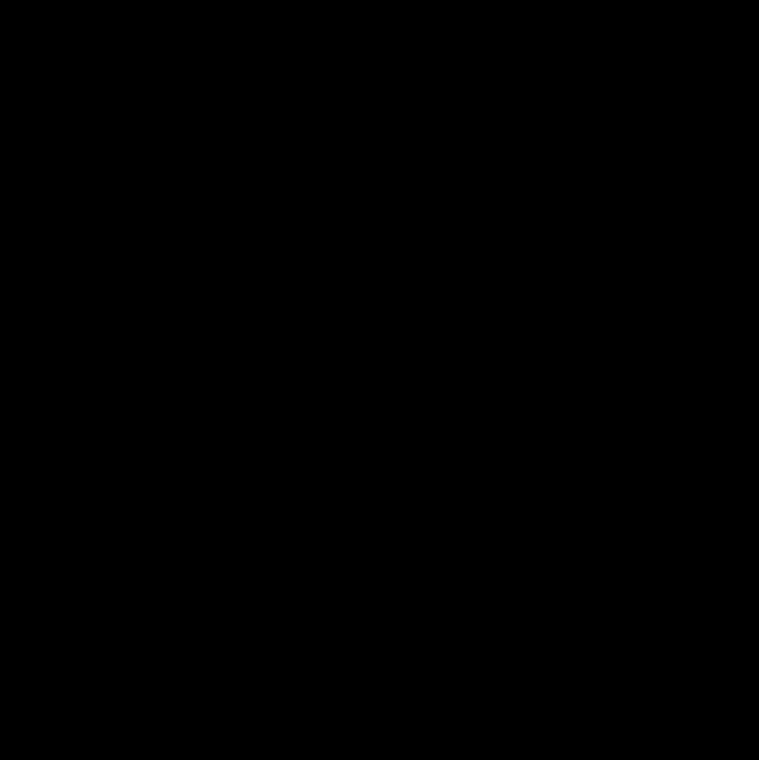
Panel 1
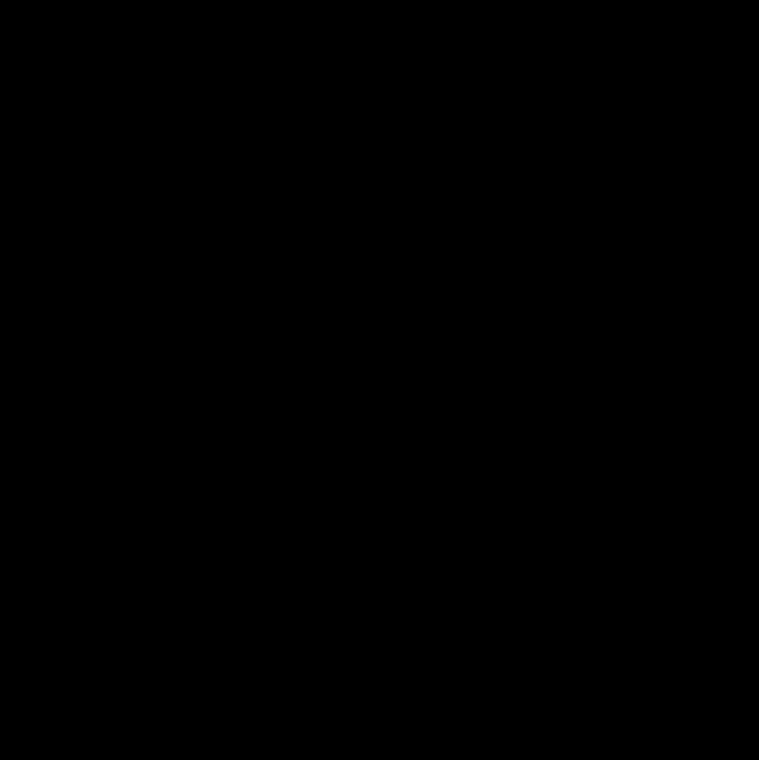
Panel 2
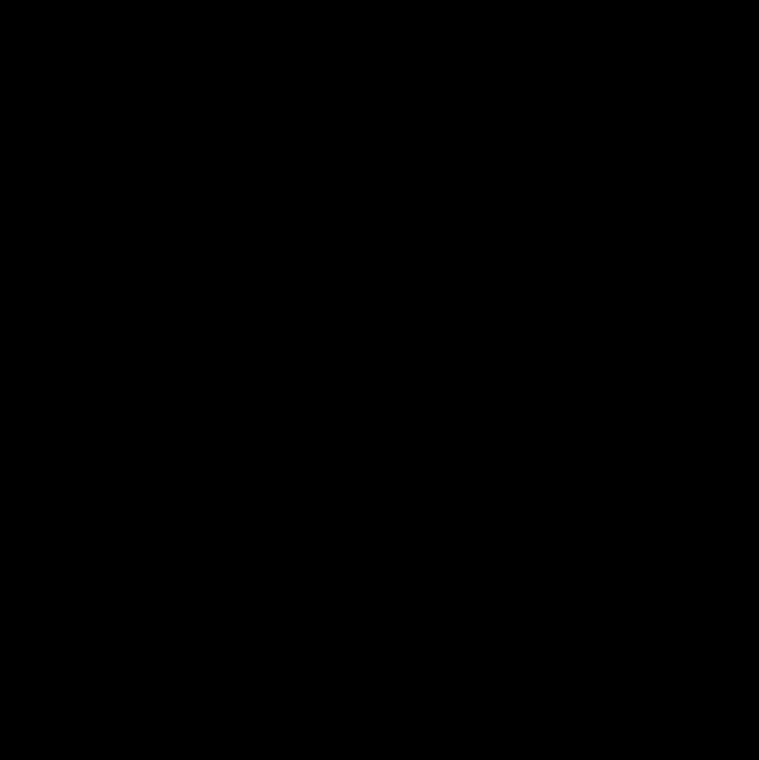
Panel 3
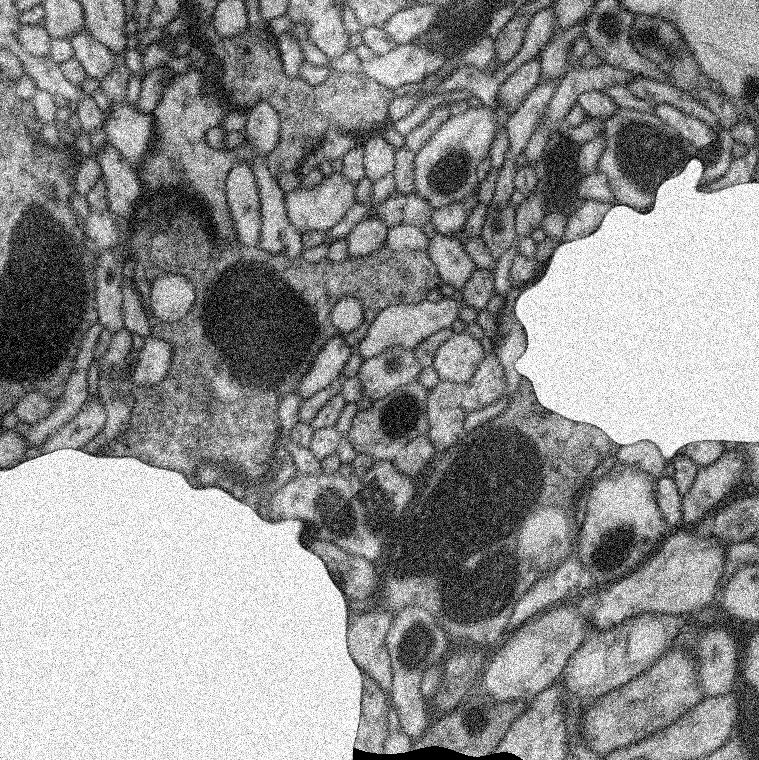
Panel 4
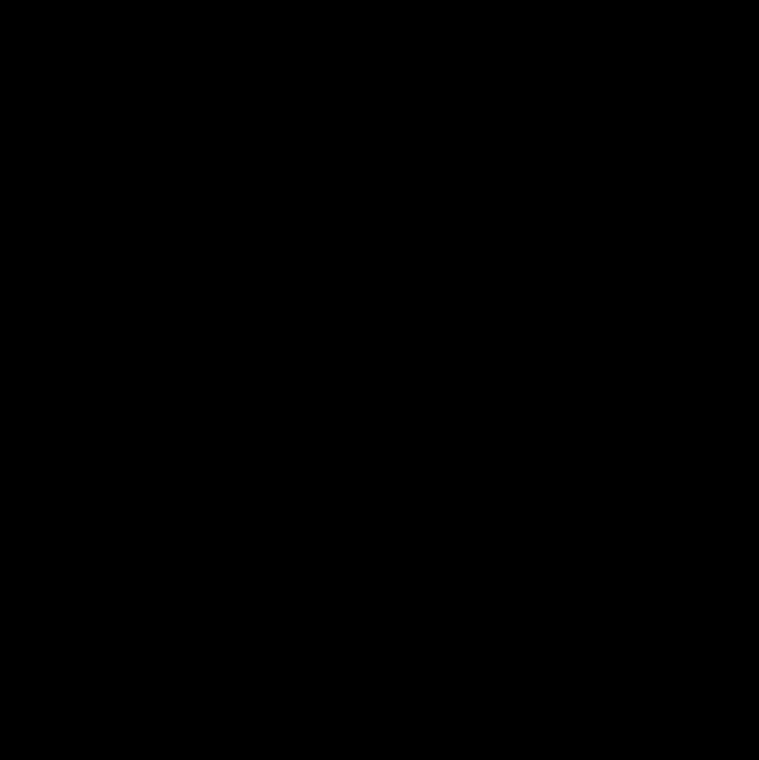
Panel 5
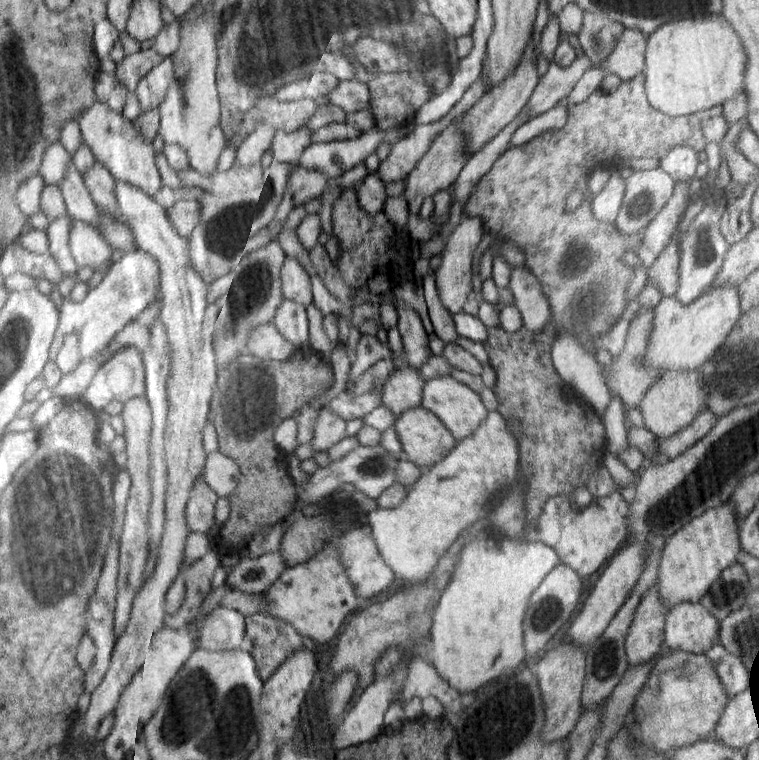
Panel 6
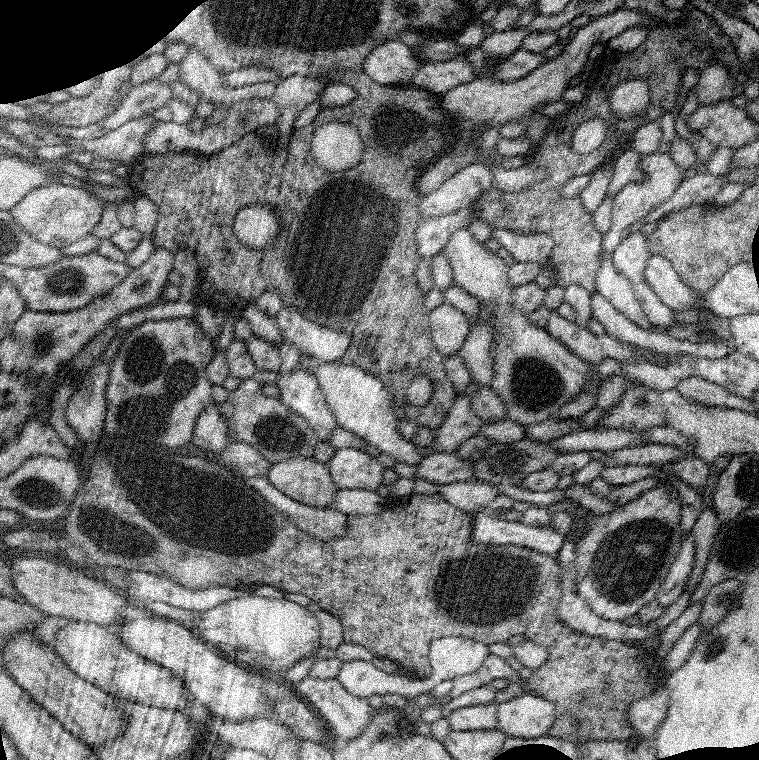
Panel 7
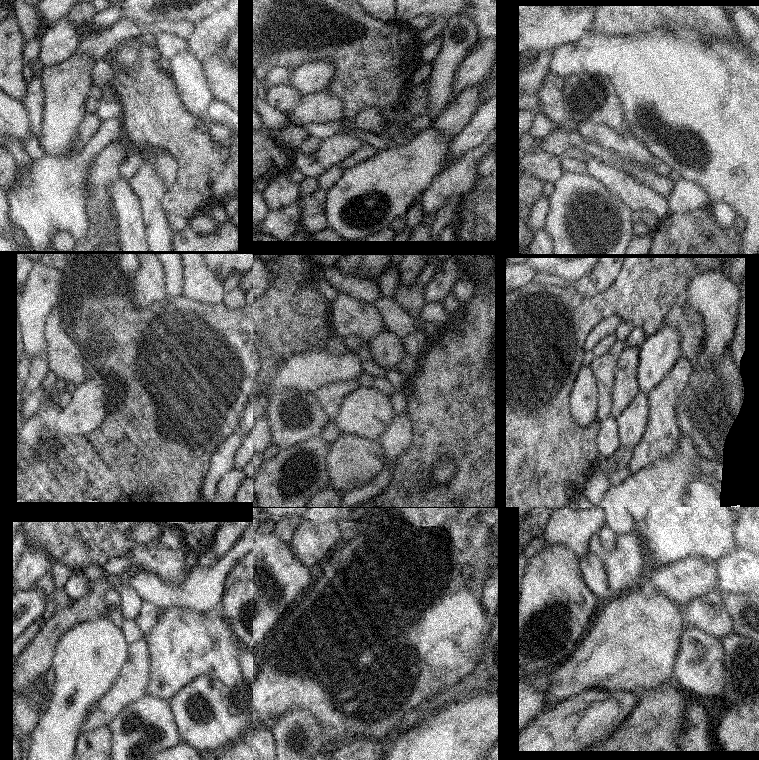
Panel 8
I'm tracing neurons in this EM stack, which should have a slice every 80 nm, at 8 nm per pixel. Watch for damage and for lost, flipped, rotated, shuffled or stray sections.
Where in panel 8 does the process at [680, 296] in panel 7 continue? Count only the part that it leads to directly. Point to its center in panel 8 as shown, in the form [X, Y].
[315, 77]

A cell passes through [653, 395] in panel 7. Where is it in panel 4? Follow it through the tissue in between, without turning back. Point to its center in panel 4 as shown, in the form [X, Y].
[514, 91]

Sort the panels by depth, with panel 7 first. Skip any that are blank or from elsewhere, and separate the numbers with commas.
7, 4, 8, 6

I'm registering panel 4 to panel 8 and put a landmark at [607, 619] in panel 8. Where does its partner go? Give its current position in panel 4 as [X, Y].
[666, 543]

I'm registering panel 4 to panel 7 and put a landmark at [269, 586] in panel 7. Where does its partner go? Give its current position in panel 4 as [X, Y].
[582, 483]

